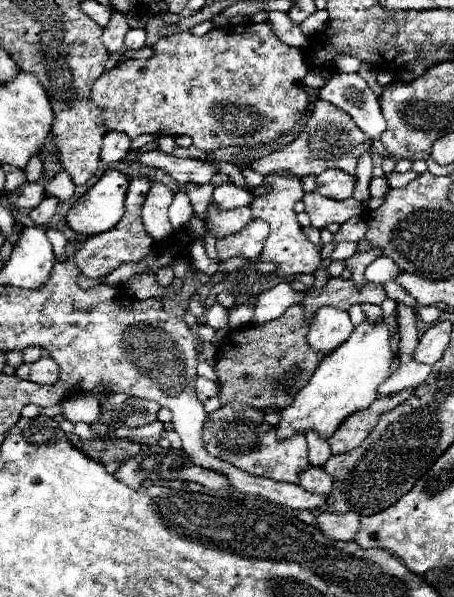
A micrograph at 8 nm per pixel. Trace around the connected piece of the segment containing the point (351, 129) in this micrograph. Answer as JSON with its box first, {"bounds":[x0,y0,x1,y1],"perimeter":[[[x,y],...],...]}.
{"bounds":[250,100,370,176],"perimeter":[[[316,100],[310,118],[306,120],[304,130],[296,136],[296,140],[282,146],[280,149],[258,158],[254,166],[250,166],[258,174],[270,174],[288,170],[296,176],[308,176],[308,174],[320,174],[328,168],[340,168],[348,174],[356,174],[356,160],[362,152],[370,150],[370,138],[354,124],[354,120],[334,104],[326,100]]]}

